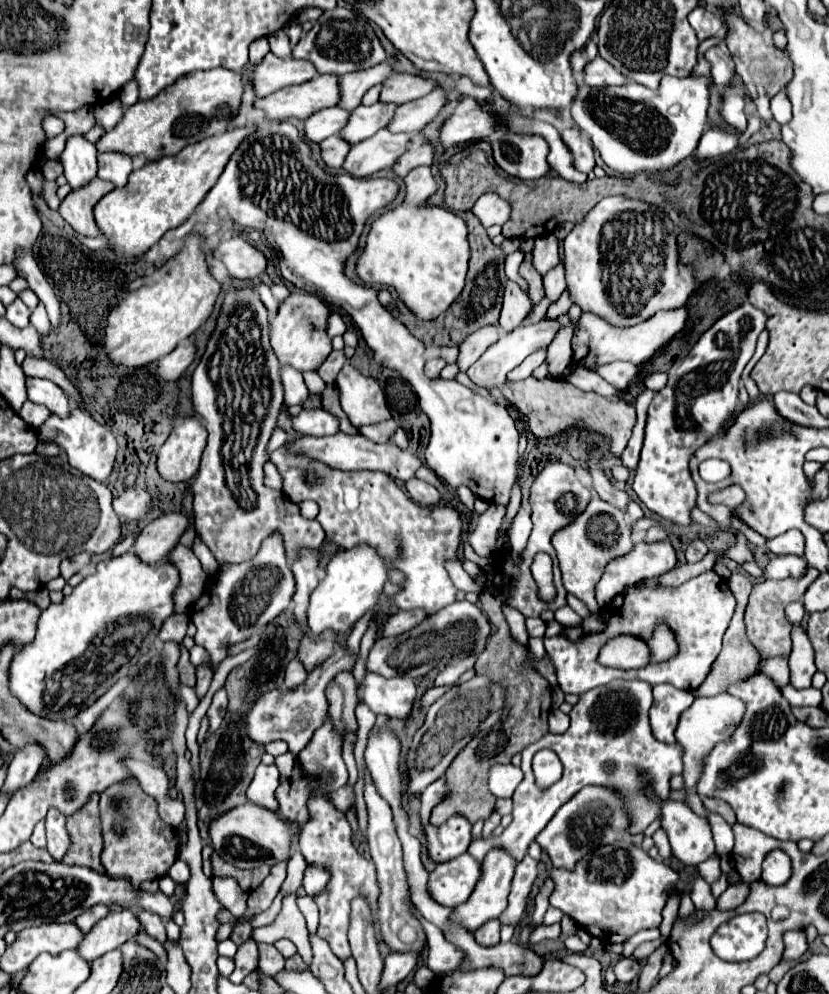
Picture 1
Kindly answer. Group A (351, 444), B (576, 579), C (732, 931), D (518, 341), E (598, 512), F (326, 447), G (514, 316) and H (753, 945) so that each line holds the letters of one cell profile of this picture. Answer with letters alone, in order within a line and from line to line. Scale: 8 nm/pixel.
A F
B E
C H
D
G

